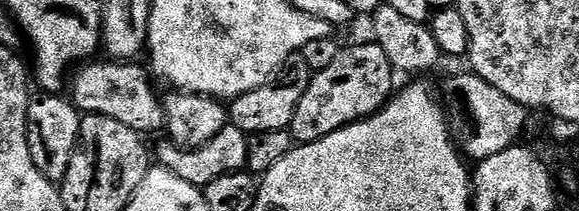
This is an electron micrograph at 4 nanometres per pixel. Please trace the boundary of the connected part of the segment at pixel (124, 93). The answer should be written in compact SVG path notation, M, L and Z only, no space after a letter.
M134 61L94 62L87 62L73 72L74 84L68 95L79 112L112 117L112 121L128 125L128 129L137 131L143 137L149 137L153 131L161 132L165 128L166 109L160 95L158 99L154 92L151 72L145 66L137 67L138 63Z

